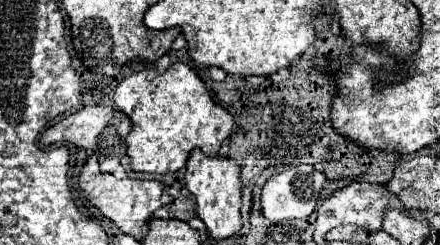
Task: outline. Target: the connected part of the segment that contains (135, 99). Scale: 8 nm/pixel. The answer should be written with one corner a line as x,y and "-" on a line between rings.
180,61
172,63
162,75
156,73
154,65
138,63
116,85
114,107
132,119
132,131
126,137
132,169
156,175
182,169
194,147
200,147
206,155
216,155
234,125
232,115
214,103
198,75

